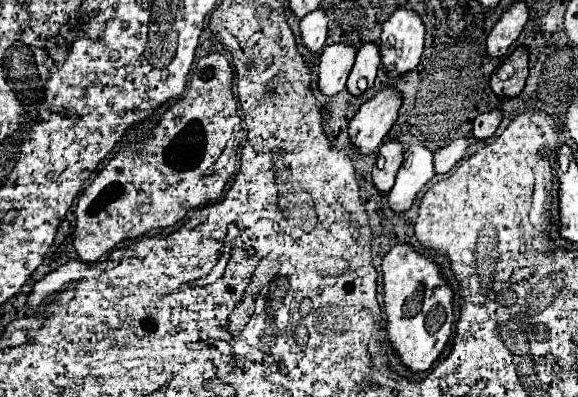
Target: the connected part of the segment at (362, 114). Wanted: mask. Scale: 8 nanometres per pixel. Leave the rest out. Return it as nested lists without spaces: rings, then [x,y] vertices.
[[[384,87],[358,109],[348,123],[350,143],[354,145],[356,153],[370,155],[378,149],[398,117],[400,103],[400,93],[396,93],[392,87]]]

